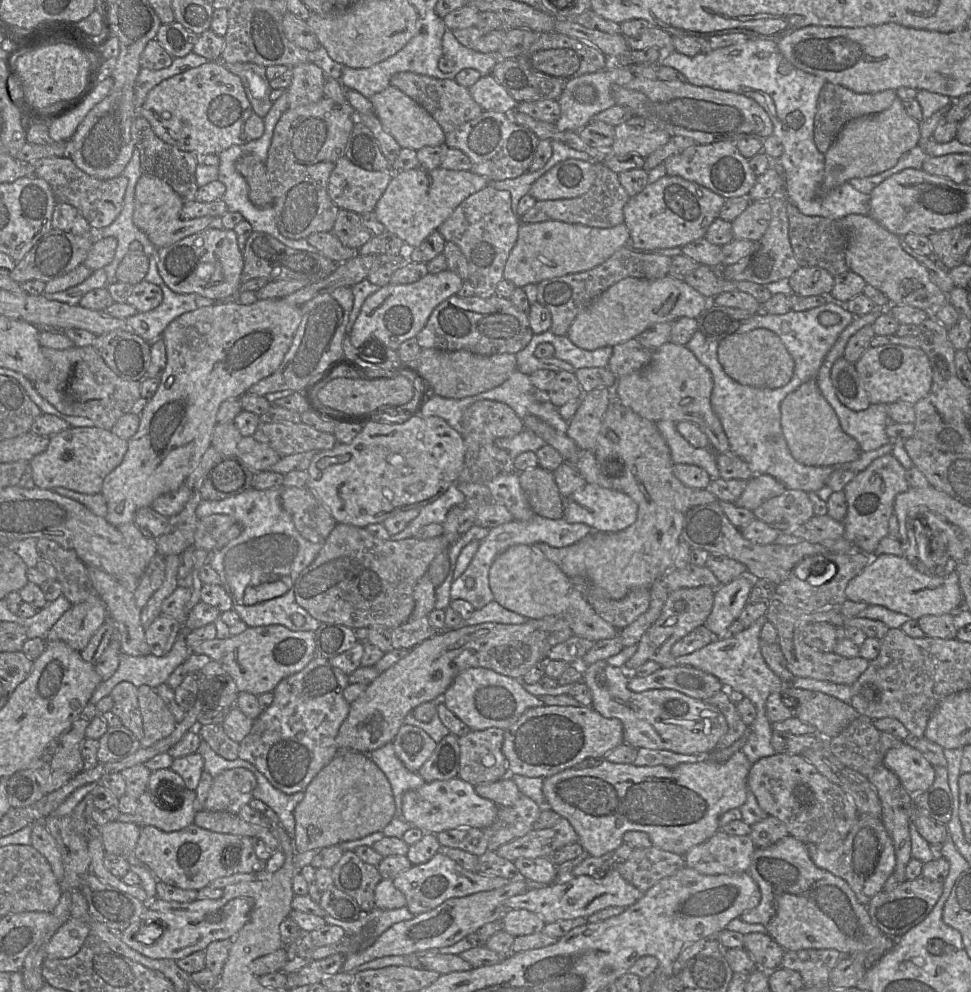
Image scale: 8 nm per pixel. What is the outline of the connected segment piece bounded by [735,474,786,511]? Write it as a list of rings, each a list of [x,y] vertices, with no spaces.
[[[767,474],[754,475],[735,504],[739,507],[754,510],[766,500],[781,495],[786,487],[776,478]]]

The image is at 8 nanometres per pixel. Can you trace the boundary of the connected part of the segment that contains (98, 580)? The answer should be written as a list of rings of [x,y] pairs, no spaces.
[[[87,568],[96,593],[107,608],[107,614],[119,633],[120,653],[130,656],[150,654],[145,640],[145,629],[140,622],[141,609],[136,605],[134,593],[117,578],[98,568]]]

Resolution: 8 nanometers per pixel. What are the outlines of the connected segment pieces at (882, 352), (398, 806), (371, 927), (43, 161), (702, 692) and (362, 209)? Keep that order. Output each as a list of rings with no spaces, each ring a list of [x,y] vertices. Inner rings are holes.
[[[897,344],[869,347],[855,367],[871,404],[905,402],[914,405],[929,394],[933,383],[929,359],[921,348]]]
[[[392,742],[366,753],[370,759],[384,772],[391,784],[395,800],[394,817],[406,821],[402,813],[402,797],[405,792],[416,789],[425,783],[418,772],[408,770],[397,757]]]
[[[407,906],[391,910],[382,910],[375,907],[369,913],[361,910],[360,917],[355,921],[341,921],[327,913],[324,916],[324,920],[327,924],[341,927],[345,932],[345,937],[354,937],[370,931],[374,942],[377,937],[392,925],[410,920],[413,917],[414,915],[409,911]]]
[[[48,157],[26,162],[26,176],[42,178],[51,187],[56,203],[73,206],[87,221],[93,231],[109,226],[123,208],[128,180],[123,175],[108,180],[93,178],[80,170],[74,162],[64,157]]]
[[[688,665],[661,667],[645,677],[631,676],[628,687],[637,693],[651,689],[672,689],[698,700],[707,700],[724,688],[714,675]]]
[[[344,155],[340,157],[328,180],[328,195],[339,208],[359,215],[374,211],[374,208],[393,178],[392,168],[384,171],[368,171],[354,165]]]

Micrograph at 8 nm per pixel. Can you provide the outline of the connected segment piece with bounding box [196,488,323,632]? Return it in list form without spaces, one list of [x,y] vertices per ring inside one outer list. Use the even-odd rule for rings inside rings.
[[[272,488],[267,490],[256,490],[252,496],[236,503],[236,508],[219,509],[212,512],[199,514],[196,509],[198,519],[214,515],[226,514],[234,518],[241,528],[241,534],[228,542],[219,551],[209,553],[208,564],[218,573],[220,585],[231,598],[232,610],[236,611],[240,619],[248,627],[283,625],[291,631],[316,631],[320,627],[320,621],[313,618],[295,600],[294,585],[291,581],[291,574],[296,574],[296,579],[300,573],[313,562],[318,555],[323,544],[313,543],[306,540],[296,529],[291,515],[286,512],[280,503],[280,489]],[[299,613],[304,618],[304,624],[297,626],[292,621],[292,614]]]

